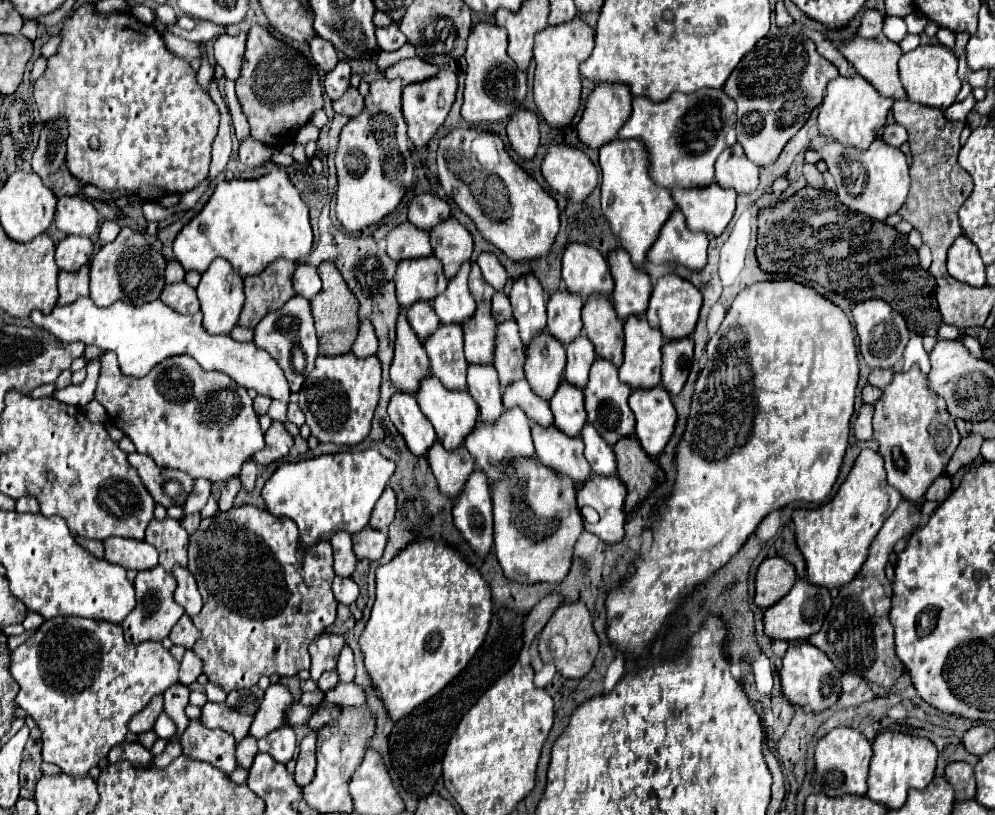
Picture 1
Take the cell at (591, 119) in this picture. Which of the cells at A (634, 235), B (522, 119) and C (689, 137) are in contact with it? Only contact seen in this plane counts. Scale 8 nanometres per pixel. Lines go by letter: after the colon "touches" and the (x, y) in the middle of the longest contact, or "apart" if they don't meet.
A: touches (608, 142)
B: apart
C: touches (627, 118)

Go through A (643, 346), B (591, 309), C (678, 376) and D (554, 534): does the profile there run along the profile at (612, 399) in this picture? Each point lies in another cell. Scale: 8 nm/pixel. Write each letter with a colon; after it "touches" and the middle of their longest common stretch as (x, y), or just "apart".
A: touches (622, 383)
B: touches (608, 360)
C: apart
D: apart

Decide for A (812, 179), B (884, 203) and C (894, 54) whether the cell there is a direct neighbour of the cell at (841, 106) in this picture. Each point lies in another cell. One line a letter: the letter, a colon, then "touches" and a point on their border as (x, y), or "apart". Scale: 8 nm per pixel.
A: apart
B: touches (846, 146)
C: touches (874, 87)

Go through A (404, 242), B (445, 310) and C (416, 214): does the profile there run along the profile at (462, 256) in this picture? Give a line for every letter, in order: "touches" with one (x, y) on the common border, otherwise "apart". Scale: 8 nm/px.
A: touches (430, 244)
B: touches (458, 271)
C: touches (440, 224)

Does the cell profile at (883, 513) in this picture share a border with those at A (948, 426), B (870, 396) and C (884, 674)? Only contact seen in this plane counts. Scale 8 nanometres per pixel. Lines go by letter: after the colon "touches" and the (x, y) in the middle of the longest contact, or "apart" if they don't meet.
A: touches (886, 478)
B: apart
C: touches (869, 546)

